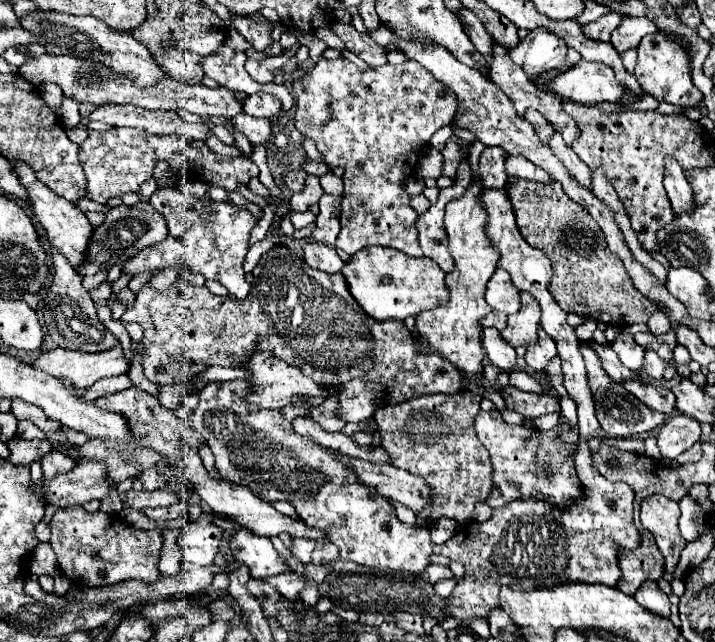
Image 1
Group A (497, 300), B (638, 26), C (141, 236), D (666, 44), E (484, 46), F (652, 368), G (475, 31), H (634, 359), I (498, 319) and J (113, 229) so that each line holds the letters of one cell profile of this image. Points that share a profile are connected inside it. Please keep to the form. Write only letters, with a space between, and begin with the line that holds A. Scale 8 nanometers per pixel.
A
B
C J
D
E G
F
H
I

